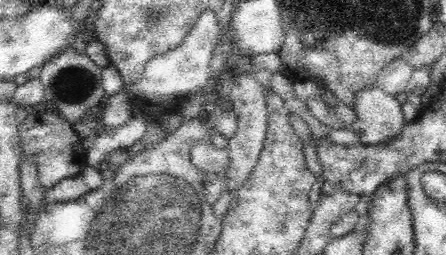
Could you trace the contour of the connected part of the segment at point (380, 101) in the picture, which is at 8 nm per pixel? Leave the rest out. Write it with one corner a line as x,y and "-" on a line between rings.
376,87
364,90
353,109
356,120
352,122
352,131
365,145
390,143
402,134
407,124
400,102

